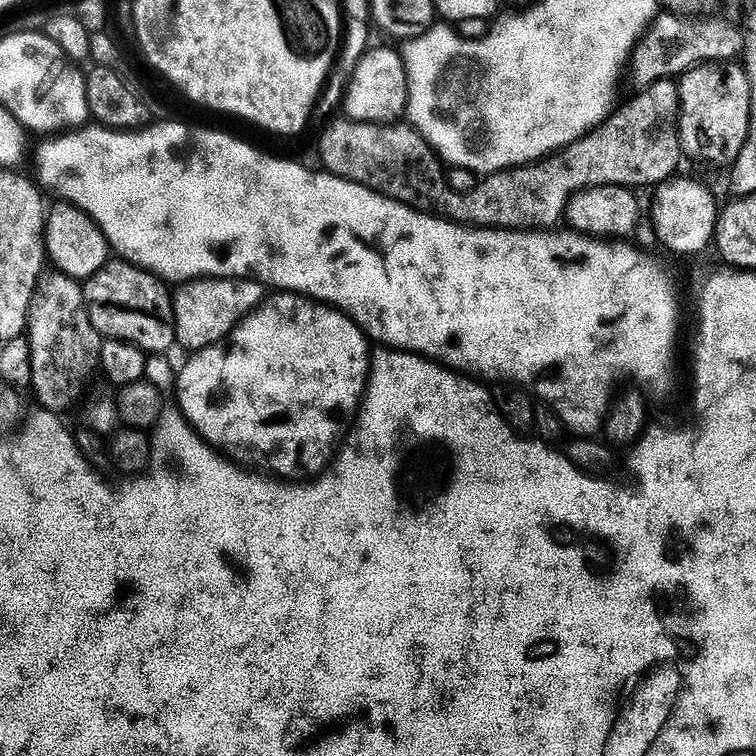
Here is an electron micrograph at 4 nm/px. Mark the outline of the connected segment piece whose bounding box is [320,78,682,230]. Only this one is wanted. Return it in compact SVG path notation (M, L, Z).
M672 78L658 79L653 84L645 87L643 90L637 91L638 94L629 104L621 103L609 115L600 127L595 128L587 136L583 136L578 142L571 144L569 148L563 149L535 164L525 164L523 168L507 168L504 172L493 172L485 175L483 179L477 183L476 189L473 192L455 192L448 181L448 172L445 165L442 163L439 156L433 152L432 147L420 137L420 133L412 127L408 122L397 122L395 124L363 124L357 120L349 120L347 118L339 118L324 133L320 136L320 160L323 171L332 173L333 176L348 180L352 184L361 184L370 190L374 190L378 194L382 194L386 198L390 198L394 202L404 204L407 208L412 208L415 212L427 212L433 216L438 216L442 220L451 220L454 224L463 224L469 228L494 228L494 229L525 229L525 230L552 230L557 227L556 223L561 223L564 220L564 212L568 209L570 198L584 188L597 188L598 186L622 186L623 188L631 188L633 190L641 190L640 188L651 189L653 186L663 184L665 180L671 180L677 175L676 167L682 161L682 149L680 147L680 90L677 81Z

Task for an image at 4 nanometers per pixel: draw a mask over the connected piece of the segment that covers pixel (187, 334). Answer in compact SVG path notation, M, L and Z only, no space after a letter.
M201 278L181 283L177 288L180 289L175 289L172 298L176 343L188 354L223 345L240 321L266 299L265 285L247 278Z

